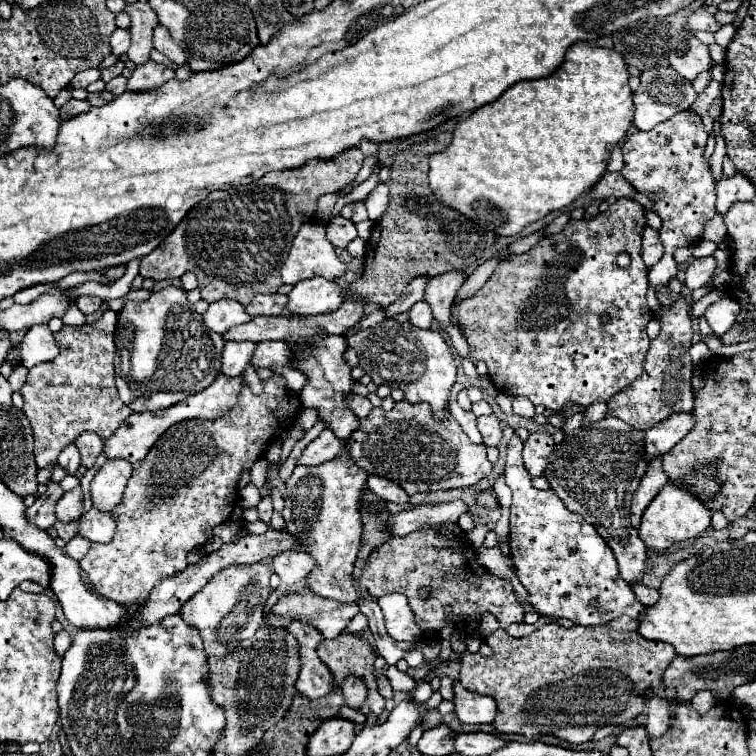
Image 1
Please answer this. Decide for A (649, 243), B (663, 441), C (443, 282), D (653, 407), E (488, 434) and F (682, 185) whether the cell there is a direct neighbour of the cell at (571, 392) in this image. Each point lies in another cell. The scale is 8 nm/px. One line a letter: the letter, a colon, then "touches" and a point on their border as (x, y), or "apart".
A: touches (640, 249)
B: apart
C: touches (464, 338)
D: touches (638, 377)
E: apart
F: touches (647, 278)

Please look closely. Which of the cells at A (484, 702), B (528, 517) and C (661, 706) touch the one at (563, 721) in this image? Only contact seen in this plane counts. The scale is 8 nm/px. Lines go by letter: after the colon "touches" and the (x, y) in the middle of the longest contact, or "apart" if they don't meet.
A: touches (481, 694)
B: touches (608, 621)
C: touches (645, 706)

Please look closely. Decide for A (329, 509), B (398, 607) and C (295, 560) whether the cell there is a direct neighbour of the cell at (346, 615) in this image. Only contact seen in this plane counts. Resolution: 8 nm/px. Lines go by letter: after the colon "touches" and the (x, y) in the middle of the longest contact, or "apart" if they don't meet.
A: touches (334, 599)
B: apart
C: touches (278, 600)

